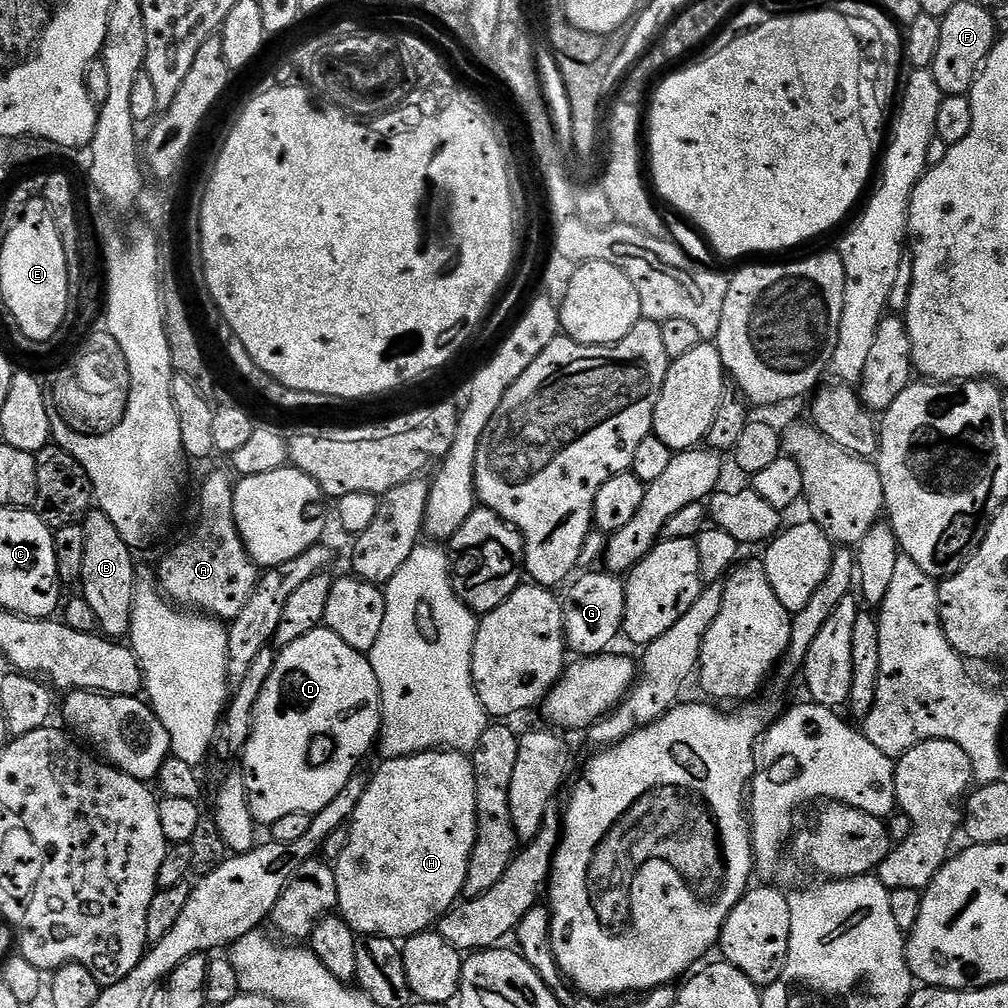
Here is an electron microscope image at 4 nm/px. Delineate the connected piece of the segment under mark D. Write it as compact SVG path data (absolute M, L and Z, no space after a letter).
M323 626L279 649L274 670L270 670L270 678L266 678L262 694L258 694L252 733L242 753L248 805L257 825L271 826L278 818L286 818L286 814L315 814L326 810L338 798L342 786L357 775L360 759L371 748L373 751L381 732L378 678L374 678L374 666L365 653L346 646L338 634Z

